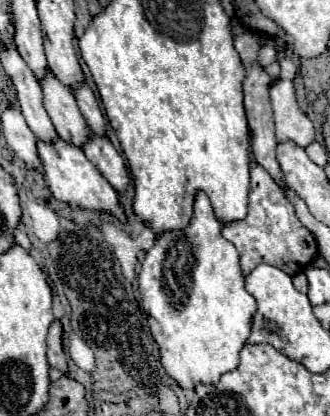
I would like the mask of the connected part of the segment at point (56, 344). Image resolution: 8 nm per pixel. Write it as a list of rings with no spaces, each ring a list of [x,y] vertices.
[[[53,321],[47,335],[47,361],[51,367],[67,373],[67,357],[63,351],[63,327],[61,321]]]

